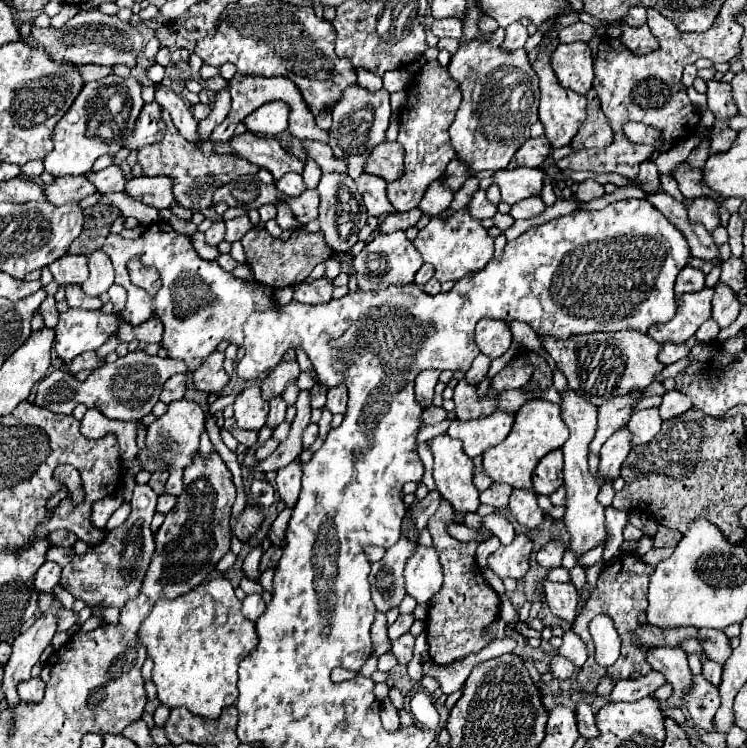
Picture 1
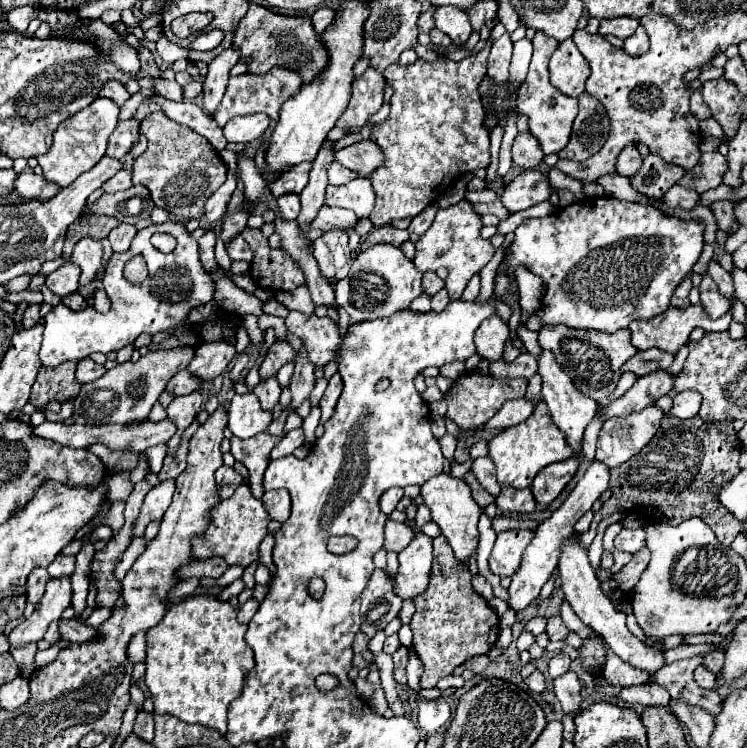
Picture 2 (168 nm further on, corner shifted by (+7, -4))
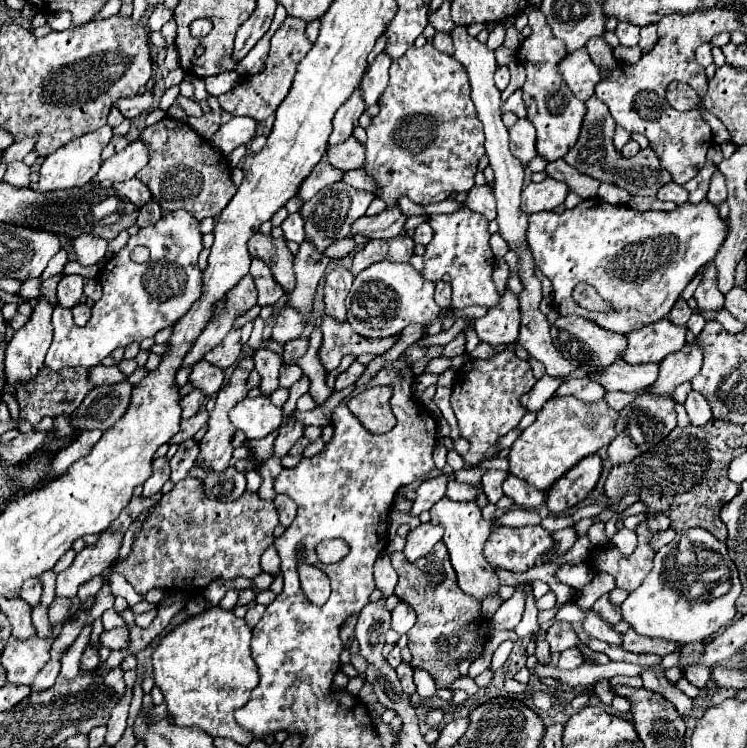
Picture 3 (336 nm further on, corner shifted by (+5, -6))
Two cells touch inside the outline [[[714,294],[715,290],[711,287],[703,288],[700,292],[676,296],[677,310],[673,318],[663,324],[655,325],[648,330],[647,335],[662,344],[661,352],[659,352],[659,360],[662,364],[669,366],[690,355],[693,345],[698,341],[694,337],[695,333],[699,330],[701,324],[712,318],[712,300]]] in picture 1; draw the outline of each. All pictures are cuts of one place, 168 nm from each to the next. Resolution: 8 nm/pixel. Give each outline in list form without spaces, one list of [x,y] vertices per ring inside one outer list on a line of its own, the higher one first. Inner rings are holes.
[[[713,287],[700,292],[676,296],[677,310],[671,320],[650,328],[647,335],[660,344],[675,342],[686,344],[694,337],[701,324],[712,318]]]
[[[696,337],[690,338],[686,344],[675,344],[675,342],[667,342],[662,344],[661,352],[659,352],[659,360],[665,366],[674,364],[674,362],[680,361],[682,358],[690,355],[693,345],[696,344],[698,340]]]

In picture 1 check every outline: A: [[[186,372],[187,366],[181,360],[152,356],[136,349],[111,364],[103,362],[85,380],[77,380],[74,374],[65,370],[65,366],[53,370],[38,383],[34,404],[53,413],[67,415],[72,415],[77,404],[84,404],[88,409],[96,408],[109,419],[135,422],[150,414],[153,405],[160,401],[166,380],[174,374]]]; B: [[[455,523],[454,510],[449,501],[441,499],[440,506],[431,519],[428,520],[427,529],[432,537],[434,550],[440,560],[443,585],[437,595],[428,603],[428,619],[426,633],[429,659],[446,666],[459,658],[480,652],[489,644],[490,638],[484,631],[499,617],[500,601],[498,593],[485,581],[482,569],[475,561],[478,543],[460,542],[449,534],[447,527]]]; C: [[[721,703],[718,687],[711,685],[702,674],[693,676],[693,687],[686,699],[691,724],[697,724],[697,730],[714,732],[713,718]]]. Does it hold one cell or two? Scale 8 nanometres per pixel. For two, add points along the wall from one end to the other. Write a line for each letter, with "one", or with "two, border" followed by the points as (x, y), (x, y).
A: one
B: one
C: one

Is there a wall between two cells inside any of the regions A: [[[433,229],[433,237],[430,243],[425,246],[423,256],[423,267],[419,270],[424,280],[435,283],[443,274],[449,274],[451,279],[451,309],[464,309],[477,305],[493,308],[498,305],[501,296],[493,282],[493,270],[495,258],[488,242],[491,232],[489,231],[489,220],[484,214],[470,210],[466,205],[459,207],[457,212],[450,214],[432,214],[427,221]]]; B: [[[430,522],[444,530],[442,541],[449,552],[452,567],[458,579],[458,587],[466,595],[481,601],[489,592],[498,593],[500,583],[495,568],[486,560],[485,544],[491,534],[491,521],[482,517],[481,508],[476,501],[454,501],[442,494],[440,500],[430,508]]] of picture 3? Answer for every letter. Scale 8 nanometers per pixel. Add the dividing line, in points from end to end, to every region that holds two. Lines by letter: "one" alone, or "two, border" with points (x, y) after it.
A: one
B: one

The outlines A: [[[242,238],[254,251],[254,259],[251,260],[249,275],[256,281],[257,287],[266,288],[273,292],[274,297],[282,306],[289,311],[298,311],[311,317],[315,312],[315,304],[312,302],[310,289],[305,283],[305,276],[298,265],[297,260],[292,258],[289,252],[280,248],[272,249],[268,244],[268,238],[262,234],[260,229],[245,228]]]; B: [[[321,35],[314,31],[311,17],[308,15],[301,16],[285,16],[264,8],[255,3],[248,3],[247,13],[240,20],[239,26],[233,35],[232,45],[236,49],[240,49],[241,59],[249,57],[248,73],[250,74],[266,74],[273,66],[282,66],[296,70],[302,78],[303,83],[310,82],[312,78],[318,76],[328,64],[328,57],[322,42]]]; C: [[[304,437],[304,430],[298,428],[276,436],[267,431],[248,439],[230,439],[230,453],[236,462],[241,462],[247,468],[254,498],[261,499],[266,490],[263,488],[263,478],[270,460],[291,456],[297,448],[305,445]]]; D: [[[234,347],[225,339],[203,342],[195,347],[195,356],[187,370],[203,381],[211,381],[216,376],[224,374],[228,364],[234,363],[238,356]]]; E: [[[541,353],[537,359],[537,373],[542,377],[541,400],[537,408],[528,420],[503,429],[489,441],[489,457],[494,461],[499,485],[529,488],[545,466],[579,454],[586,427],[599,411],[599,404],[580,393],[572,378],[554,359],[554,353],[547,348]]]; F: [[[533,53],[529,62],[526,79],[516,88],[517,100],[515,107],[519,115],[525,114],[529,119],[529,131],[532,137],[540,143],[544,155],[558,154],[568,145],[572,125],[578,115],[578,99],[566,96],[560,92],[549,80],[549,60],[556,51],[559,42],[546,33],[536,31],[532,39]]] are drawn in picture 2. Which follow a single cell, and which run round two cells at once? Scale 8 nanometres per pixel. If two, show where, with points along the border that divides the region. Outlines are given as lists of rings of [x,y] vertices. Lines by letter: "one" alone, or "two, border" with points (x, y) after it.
A: two, border (305, 283), (301, 283), (294, 289), (278, 290), (273, 293)
B: one
C: two, border (284, 432), (282, 439), (270, 452), (271, 458)
D: one
E: two, border (541, 399), (544, 400), (553, 423), (565, 435), (566, 440), (578, 453)
F: one

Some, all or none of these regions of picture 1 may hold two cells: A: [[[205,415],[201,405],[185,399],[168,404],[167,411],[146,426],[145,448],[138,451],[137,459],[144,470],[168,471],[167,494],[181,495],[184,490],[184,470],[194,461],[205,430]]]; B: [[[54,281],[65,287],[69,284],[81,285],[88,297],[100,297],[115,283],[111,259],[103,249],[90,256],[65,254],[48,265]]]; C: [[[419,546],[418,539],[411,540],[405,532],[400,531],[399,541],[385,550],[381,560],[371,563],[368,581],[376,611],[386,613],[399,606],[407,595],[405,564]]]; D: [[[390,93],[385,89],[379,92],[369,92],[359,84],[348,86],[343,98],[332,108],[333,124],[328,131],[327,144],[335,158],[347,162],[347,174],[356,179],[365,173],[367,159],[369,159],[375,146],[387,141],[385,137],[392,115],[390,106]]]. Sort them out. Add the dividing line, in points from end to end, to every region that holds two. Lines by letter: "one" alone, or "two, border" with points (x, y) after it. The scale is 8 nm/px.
A: one
B: two, border (88, 257), (87, 268), (89, 273), (86, 279), (79, 284)
C: one
D: one

